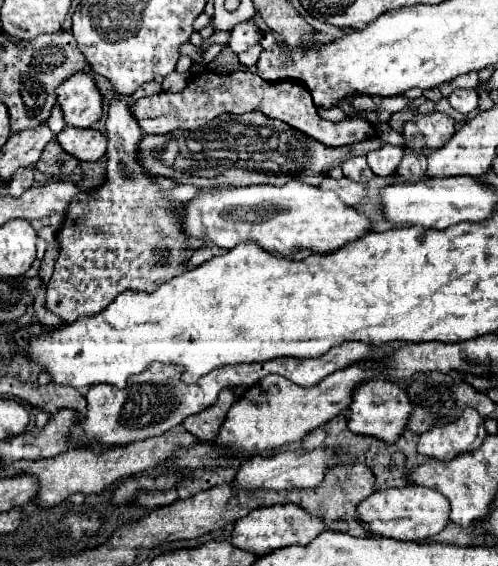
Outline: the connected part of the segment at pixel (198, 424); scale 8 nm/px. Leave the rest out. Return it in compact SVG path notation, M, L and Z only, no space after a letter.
M228 387L222 389L218 395L218 401L210 407L206 407L204 411L190 415L184 419L184 427L194 433L196 437L200 437L200 441L212 441L226 417L226 411L230 409L230 405L234 401L238 401L242 397L242 393L246 391L246 387Z

